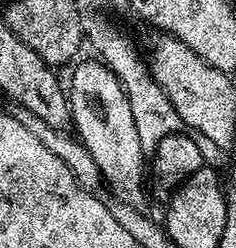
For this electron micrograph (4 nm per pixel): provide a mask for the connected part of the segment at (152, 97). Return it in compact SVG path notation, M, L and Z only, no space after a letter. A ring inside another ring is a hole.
M89 23L85 28L87 42L99 54L100 59L105 62L108 68L120 80L125 87L125 94L128 96L128 103L131 106L131 114L134 117L135 128L139 135L140 147L147 156L151 156L157 150L158 142L164 136L178 133L183 126L180 116L175 112L174 106L169 98L159 88L149 71L148 61L141 56L136 46L130 40L117 34L107 23Z

